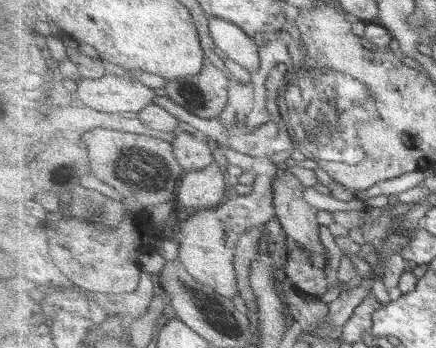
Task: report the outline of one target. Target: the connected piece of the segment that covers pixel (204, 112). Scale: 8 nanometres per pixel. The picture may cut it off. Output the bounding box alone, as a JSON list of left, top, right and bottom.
[168,58,230,119]

